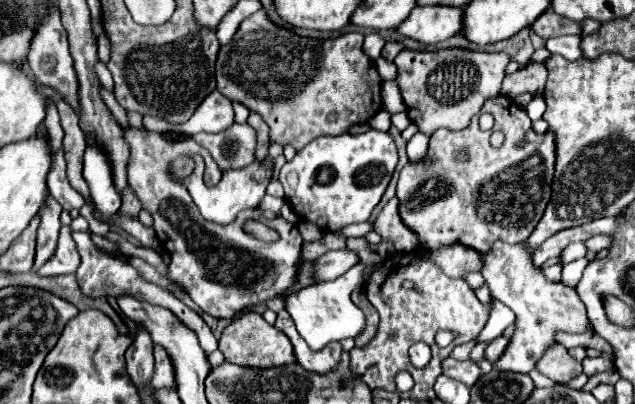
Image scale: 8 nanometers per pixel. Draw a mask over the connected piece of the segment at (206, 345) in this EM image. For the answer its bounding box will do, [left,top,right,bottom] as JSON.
[72,232,218,354]

